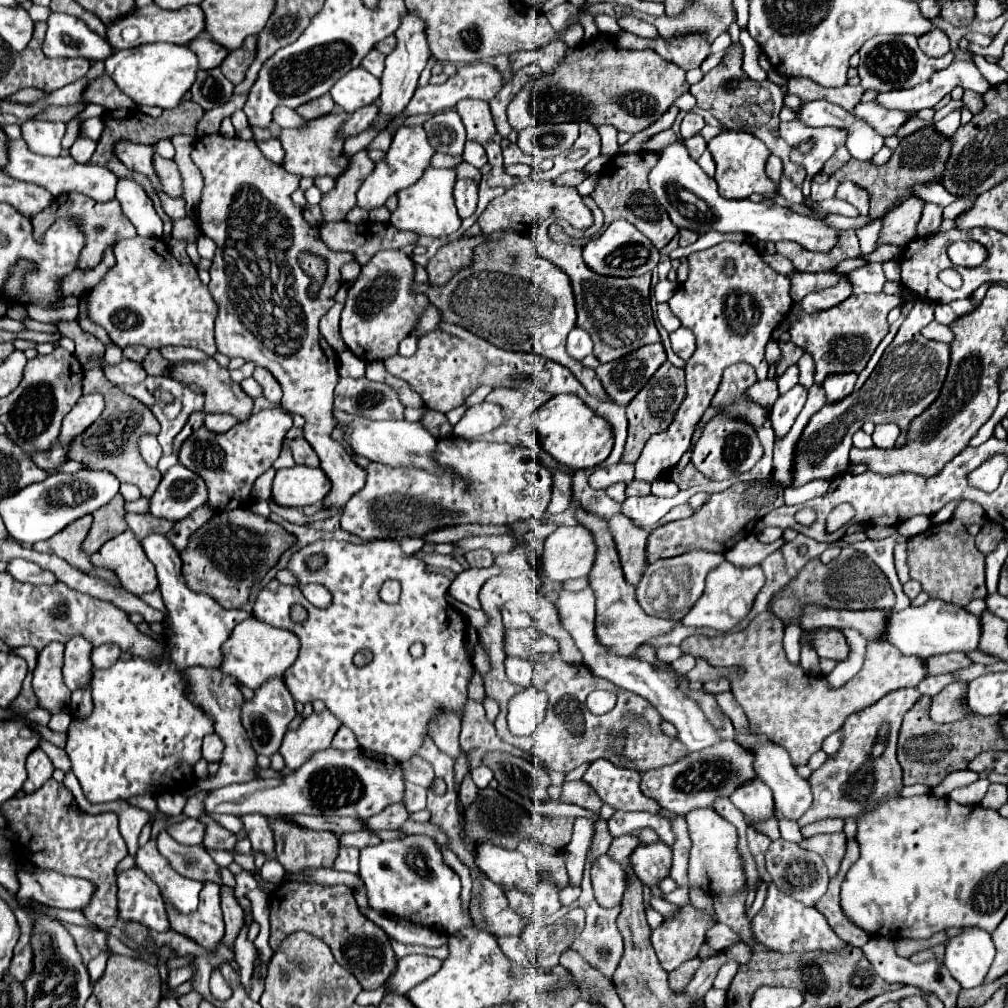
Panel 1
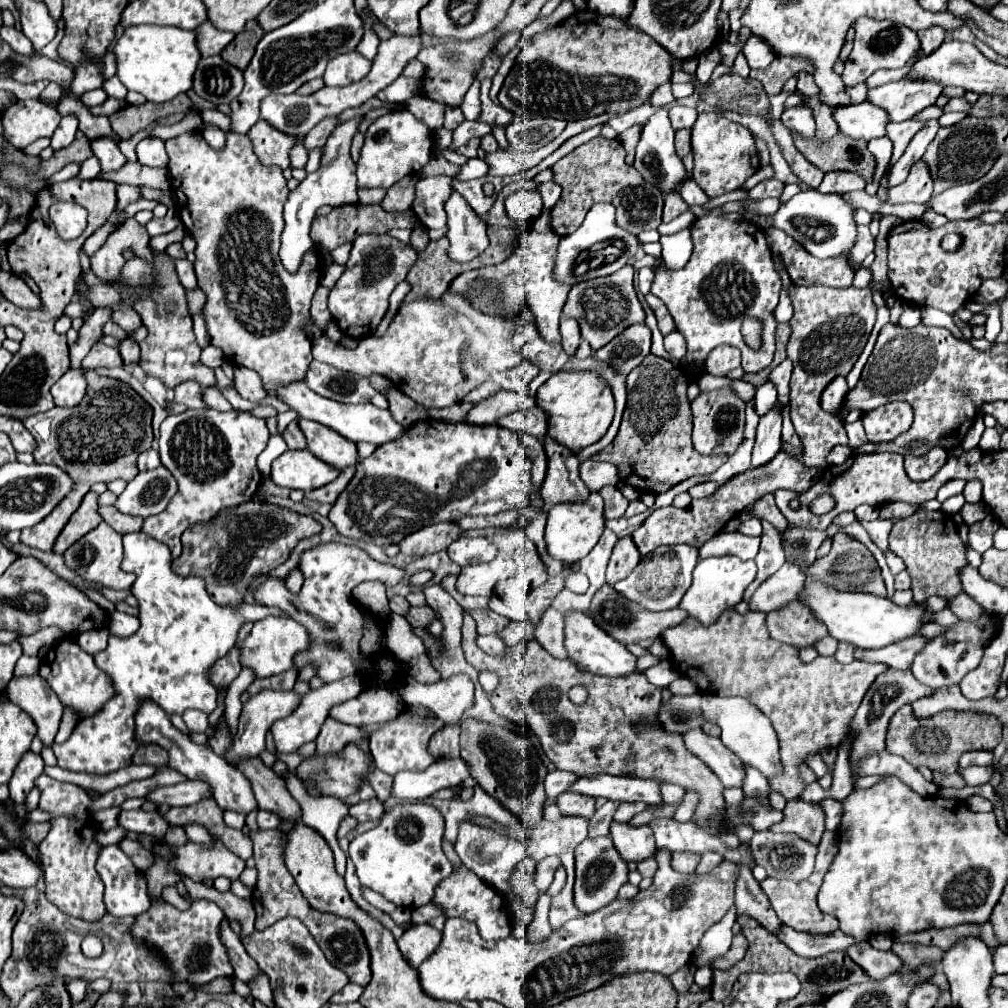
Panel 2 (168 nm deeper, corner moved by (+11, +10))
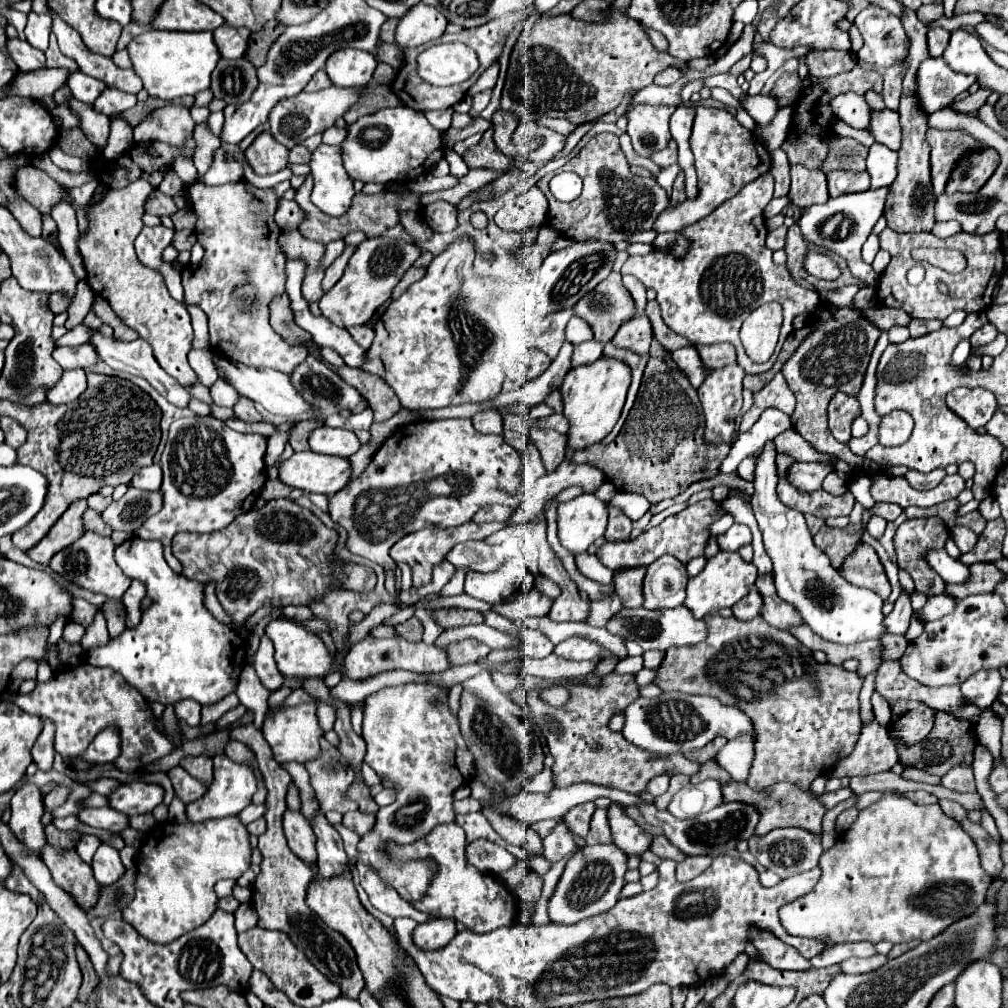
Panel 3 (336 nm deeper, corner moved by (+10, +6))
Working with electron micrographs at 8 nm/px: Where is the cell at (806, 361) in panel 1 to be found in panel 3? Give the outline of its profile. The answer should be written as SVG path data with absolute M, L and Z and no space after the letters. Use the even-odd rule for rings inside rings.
M777 373L761 391L753 393L753 399L755 399L755 405L749 413L743 415L741 429L749 429L759 419L761 411L767 407L777 407L777 409L785 411L787 415L791 415L795 409L795 395L791 393L783 373Z

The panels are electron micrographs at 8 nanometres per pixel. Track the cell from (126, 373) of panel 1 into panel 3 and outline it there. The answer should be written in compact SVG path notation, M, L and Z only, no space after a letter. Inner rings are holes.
M81 345L81 347L57 347L53 357L63 369L87 369L95 363L99 363L99 355L93 345Z

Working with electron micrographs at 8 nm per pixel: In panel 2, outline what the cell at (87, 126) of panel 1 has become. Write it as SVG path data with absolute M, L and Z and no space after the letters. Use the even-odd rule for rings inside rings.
M108 97L102 105L98 105L98 107L92 107L90 111L92 111L92 115L112 115L112 113L116 113L118 109L122 109L122 105L128 105L126 103L126 99L114 99L114 97Z

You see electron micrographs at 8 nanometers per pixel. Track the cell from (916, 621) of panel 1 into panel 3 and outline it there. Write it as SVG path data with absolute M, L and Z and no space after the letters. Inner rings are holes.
M767 441L757 453L757 465L753 473L755 493L751 495L751 505L759 529L763 533L765 551L773 561L773 579L777 595L783 601L789 601L801 613L805 625L809 625L825 641L843 645L861 643L869 639L879 641L887 633L887 627L883 623L883 599L865 587L855 587L847 583L839 575L839 571L831 567L829 557L815 547L805 517L779 501L775 493L779 481L775 457L775 443Z

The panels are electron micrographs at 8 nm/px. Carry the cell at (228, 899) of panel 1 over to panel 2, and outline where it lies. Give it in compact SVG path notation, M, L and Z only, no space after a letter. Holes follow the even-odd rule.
M228 921L222 923L222 943L226 945L228 949L228 955L230 955L230 961L234 965L234 975L240 977L240 981L244 983L250 983L254 977L258 977L262 971L258 969L258 963L246 953L240 937L230 929Z

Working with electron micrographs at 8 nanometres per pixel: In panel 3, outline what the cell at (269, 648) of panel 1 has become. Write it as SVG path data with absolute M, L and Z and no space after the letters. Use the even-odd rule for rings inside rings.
M271 621L265 627L265 635L275 645L275 663L285 679L305 679L305 677L323 677L329 673L331 655L323 645L319 635L313 635L289 621Z

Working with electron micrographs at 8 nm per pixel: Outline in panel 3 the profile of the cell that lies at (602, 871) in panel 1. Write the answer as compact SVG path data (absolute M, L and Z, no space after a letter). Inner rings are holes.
M613 843L609 845L585 845L571 855L559 881L559 889L549 905L549 917L553 923L577 923L581 919L609 911L617 901L621 887L625 885L623 875L627 871L627 855L619 853Z

